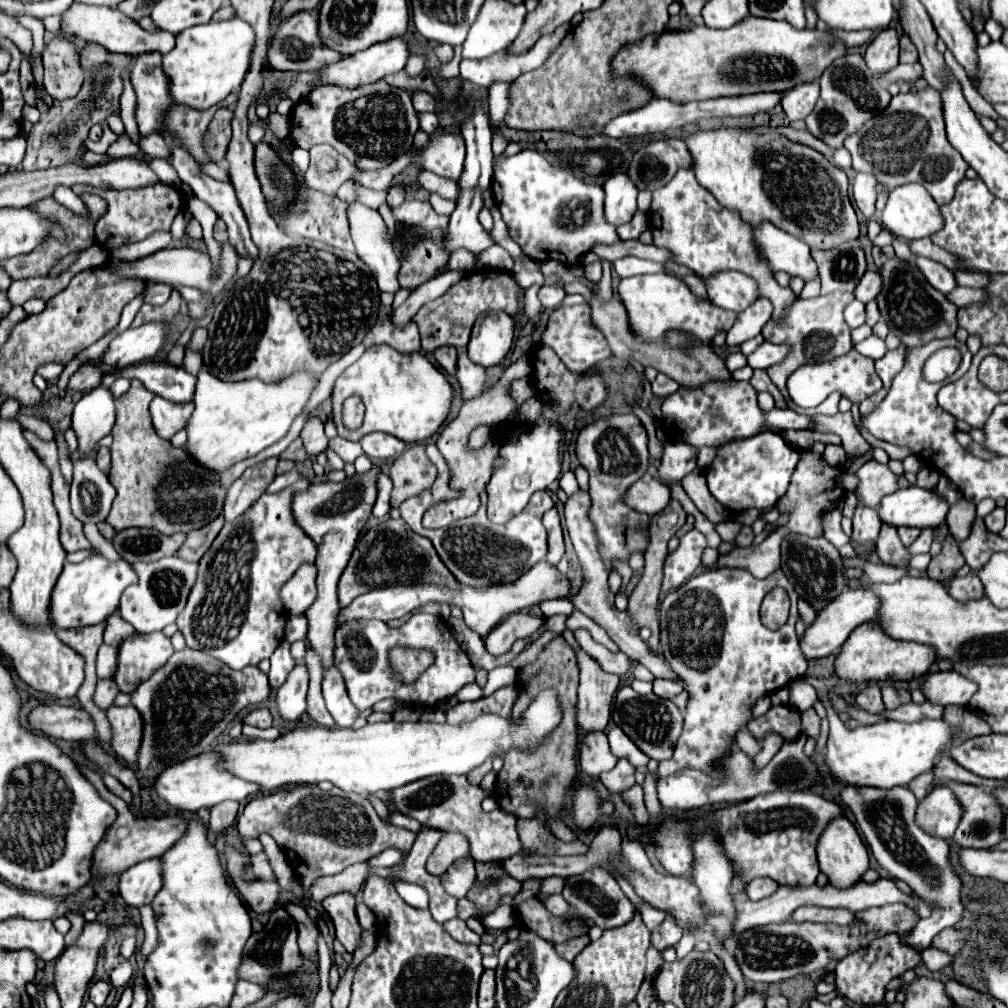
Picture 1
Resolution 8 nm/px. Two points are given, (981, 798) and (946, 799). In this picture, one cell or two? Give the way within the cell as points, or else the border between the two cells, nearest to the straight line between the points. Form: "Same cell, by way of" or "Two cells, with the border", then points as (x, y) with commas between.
Two cells, with the border (943, 783), (947, 784), (956, 793), (959, 803), (963, 806), (963, 818), (959, 823), (956, 833), (951, 838)

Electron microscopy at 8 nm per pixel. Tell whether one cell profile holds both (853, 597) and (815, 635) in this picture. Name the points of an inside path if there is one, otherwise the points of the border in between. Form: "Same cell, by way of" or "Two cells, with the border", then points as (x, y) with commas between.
Same cell, by way of (841, 623)

